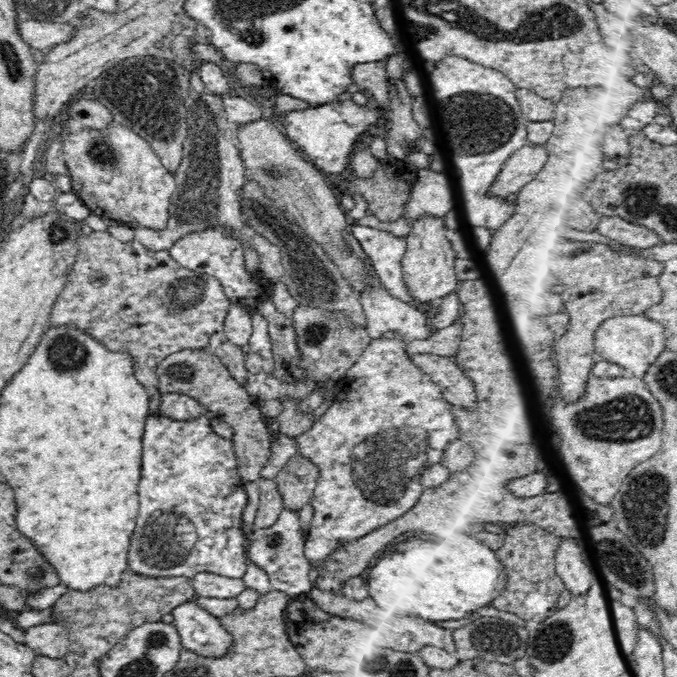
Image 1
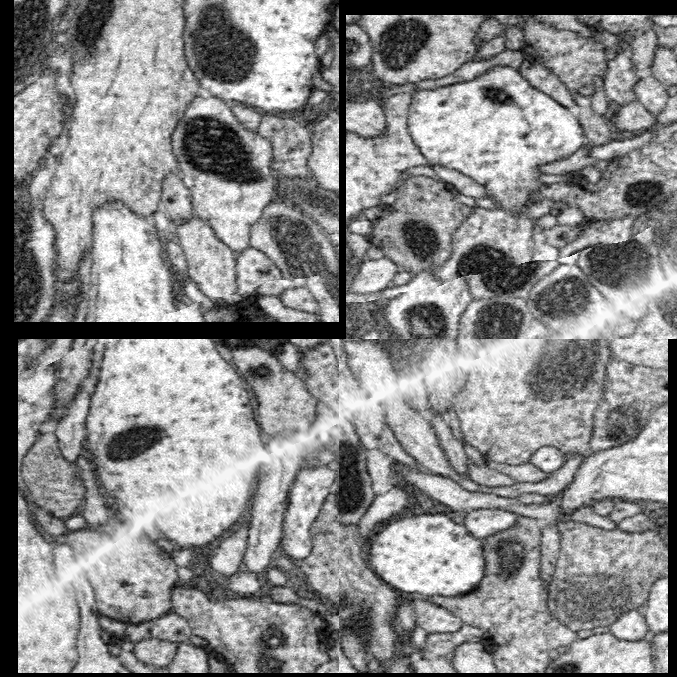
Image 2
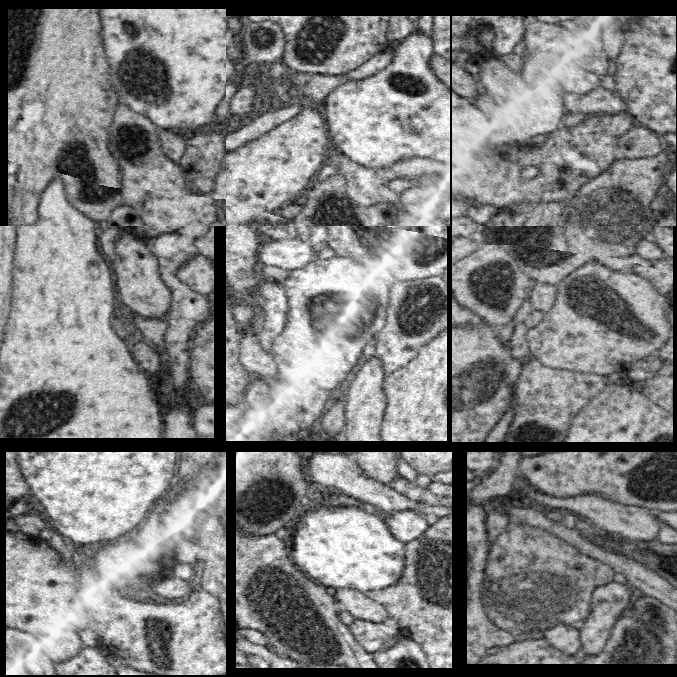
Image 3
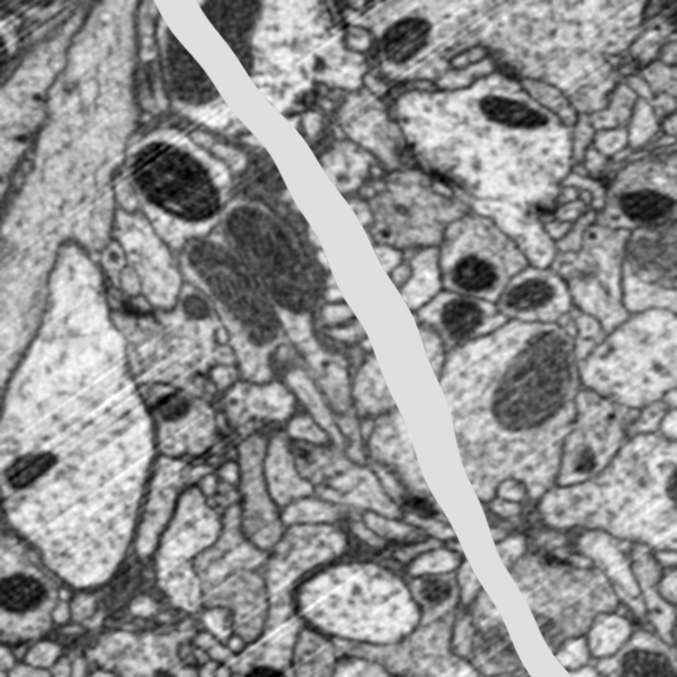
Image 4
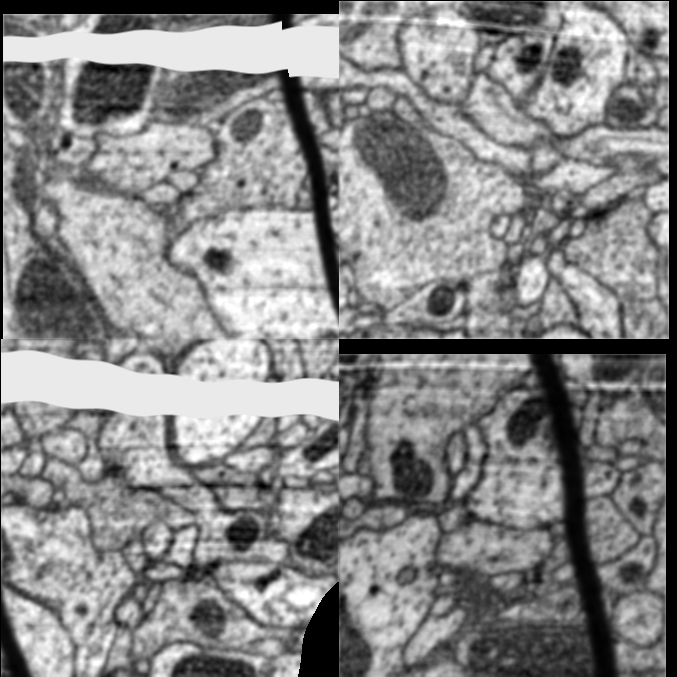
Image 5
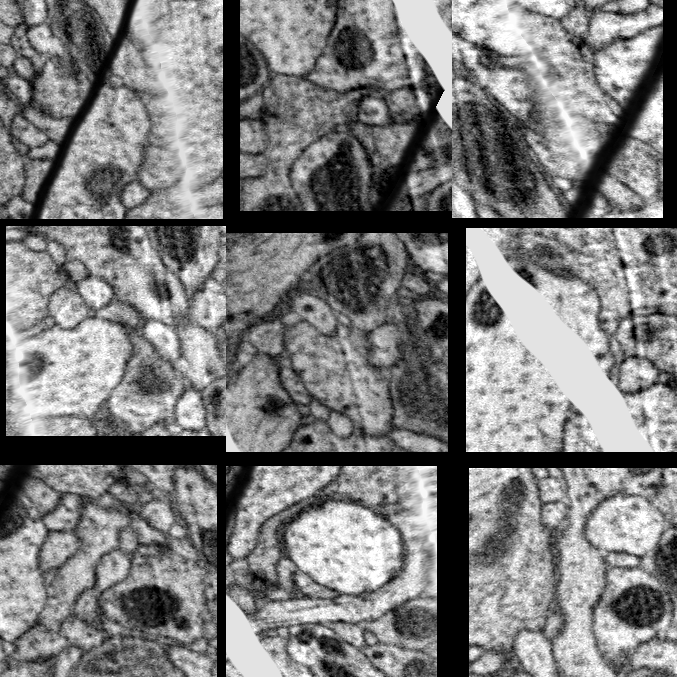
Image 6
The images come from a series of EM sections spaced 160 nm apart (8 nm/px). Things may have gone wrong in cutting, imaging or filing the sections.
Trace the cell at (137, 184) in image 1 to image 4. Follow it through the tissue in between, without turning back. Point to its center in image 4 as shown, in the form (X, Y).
(161, 278)

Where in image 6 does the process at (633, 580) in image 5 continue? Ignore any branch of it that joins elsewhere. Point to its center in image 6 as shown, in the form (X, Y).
(621, 198)

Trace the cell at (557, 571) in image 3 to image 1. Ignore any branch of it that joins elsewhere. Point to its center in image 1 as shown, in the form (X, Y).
(533, 589)

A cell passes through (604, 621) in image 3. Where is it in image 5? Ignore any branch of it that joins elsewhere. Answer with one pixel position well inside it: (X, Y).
(664, 195)

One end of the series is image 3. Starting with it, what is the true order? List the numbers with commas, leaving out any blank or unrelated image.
3, 2, 4, 5, 6, 1

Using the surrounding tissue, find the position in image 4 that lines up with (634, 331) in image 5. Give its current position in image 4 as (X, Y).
(451, 664)

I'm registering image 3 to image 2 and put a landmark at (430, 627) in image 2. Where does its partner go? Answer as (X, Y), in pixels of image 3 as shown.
(362, 625)

